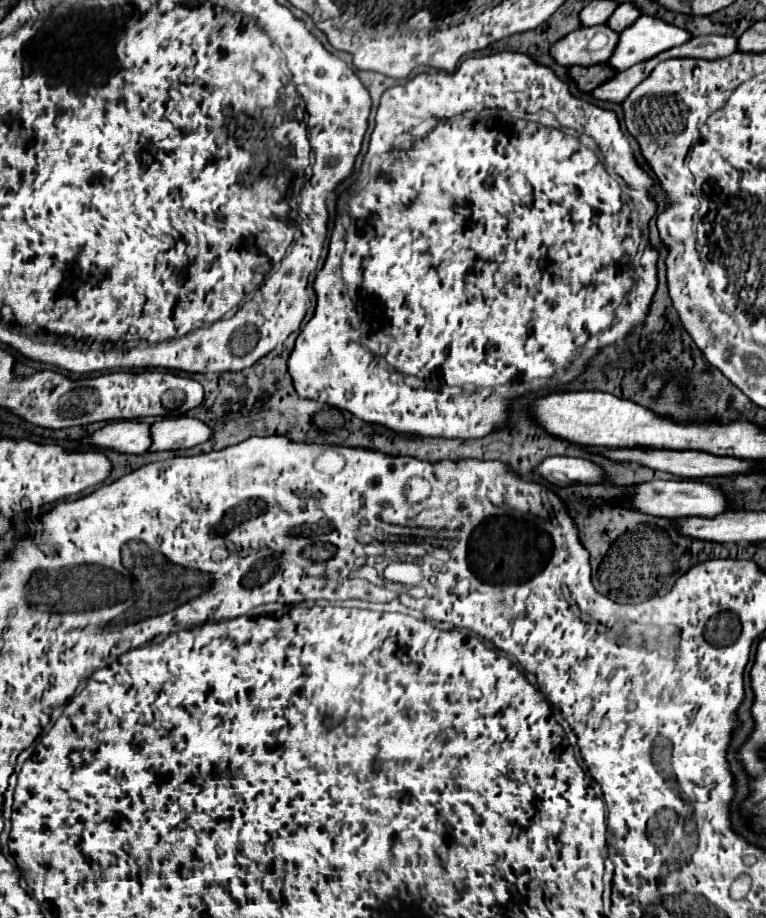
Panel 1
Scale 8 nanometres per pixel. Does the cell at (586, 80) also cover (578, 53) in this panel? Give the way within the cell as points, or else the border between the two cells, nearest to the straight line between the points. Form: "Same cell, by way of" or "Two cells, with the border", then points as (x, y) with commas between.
Two cells, with the border (569, 68), (574, 66), (590, 67), (591, 65), (598, 65), (599, 63), (609, 62)

